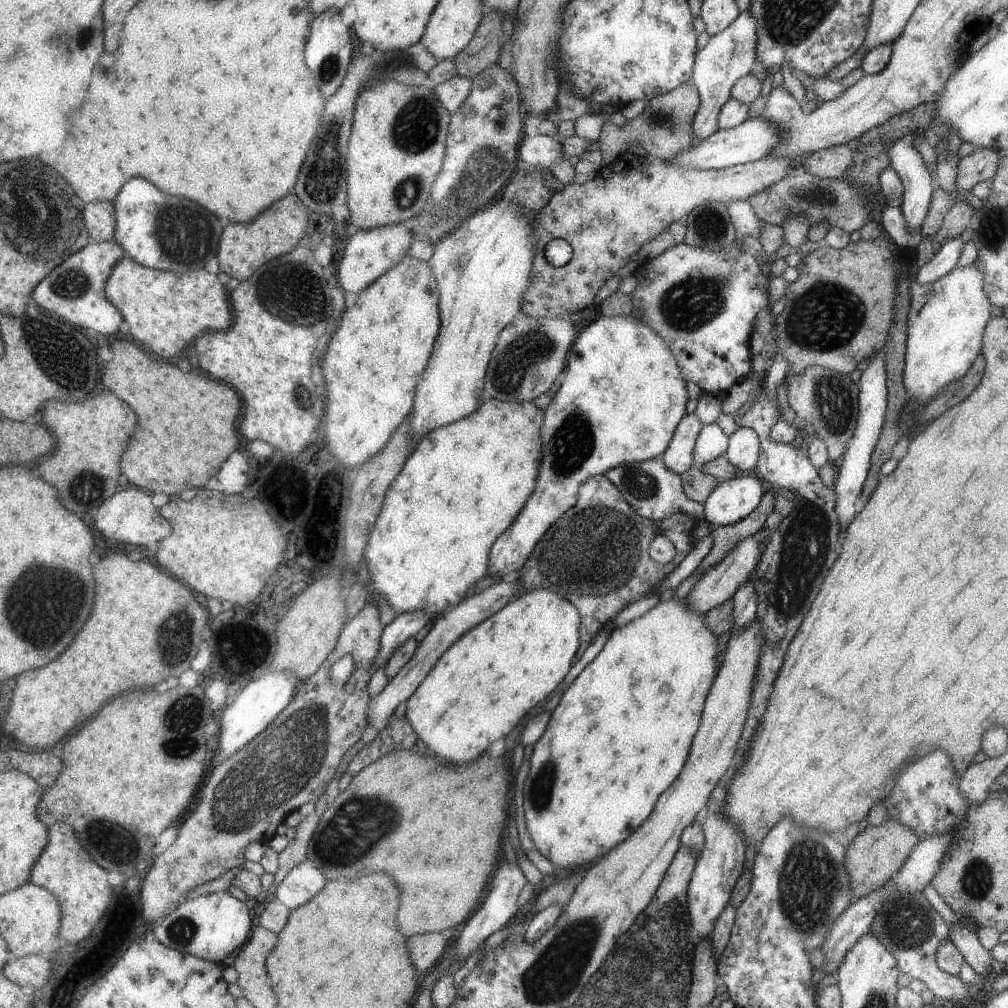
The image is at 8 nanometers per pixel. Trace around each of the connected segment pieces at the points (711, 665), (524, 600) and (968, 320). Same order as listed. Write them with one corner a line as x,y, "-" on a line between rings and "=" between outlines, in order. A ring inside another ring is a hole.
673,597
662,600
649,612
632,620
625,626
611,632
609,639
599,654
582,670
577,678
562,693
559,704
554,708
546,733
534,744
534,752
530,760
529,780
525,784
525,810
527,810
527,830
540,854
553,864
574,869
592,862
598,862
618,844
625,842
651,815
660,796
676,782
688,763
692,744
700,730
704,706
710,695
719,670
718,637
713,634
705,622
707,614
694,609
687,600
=
535,589
517,596
505,608
502,608
493,616
490,616
487,620
469,630
469,632
466,632
447,652
443,653
443,656
436,662
435,668
430,670
425,682
408,699
405,716
411,721
413,728
417,731
418,738
422,740
422,744
427,742
427,746
435,754
439,754
439,756
443,756
447,760
453,760
453,762
471,762
471,760
479,758
493,742
497,742
499,738
503,738
507,734
510,735
513,729
519,726
519,720
525,718
525,714
529,710
533,710
541,700
545,700
565,680
565,676
573,668
573,660
575,660
575,656
579,652
579,644
582,641
581,626
582,614
572,602
549,589
=
973,264
957,267
946,272
937,281
919,284
910,283
910,305
906,314
906,352
902,379
908,390
908,398
914,403
925,404
937,391
961,378
969,370
981,350
984,328
992,318
989,310
992,304
984,292
984,274

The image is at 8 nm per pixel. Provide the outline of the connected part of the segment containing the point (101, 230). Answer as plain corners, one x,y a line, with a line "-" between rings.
93,201
85,205
85,224
91,241
100,243
115,240
116,208
111,201

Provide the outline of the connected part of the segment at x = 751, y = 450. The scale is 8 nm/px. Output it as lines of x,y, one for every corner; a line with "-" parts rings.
737,427
728,436
728,445
724,450
725,458
744,474
756,465
760,454
760,437
751,427

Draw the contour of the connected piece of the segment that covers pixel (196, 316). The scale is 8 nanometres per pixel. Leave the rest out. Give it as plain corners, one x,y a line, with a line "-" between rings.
125,256
109,277
106,293
124,314
131,338
135,336
147,350
163,358
177,356
203,332
226,331
232,326
231,294
217,274
203,268
177,274
139,264

